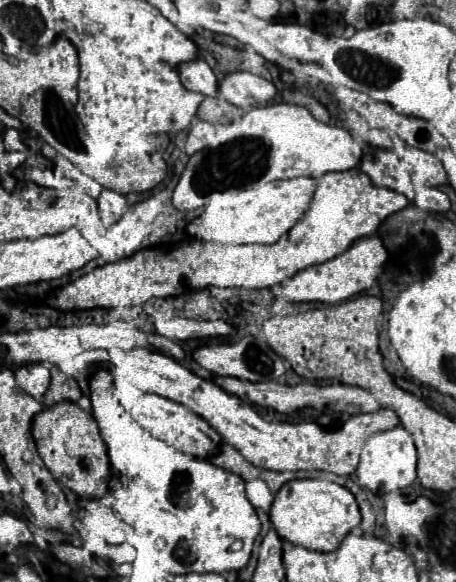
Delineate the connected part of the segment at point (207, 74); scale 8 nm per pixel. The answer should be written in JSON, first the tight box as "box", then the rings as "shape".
{"box":[176,57,218,95],"shape":[[[194,57],[192,61],[182,61],[176,65],[176,73],[180,73],[180,83],[188,91],[200,91],[204,95],[218,95],[216,77],[204,59]]]}

